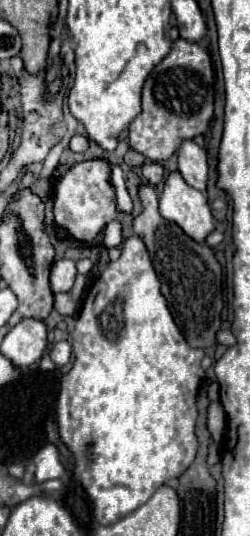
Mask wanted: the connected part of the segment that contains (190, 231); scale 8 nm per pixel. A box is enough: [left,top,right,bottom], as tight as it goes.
[159,172,215,244]

